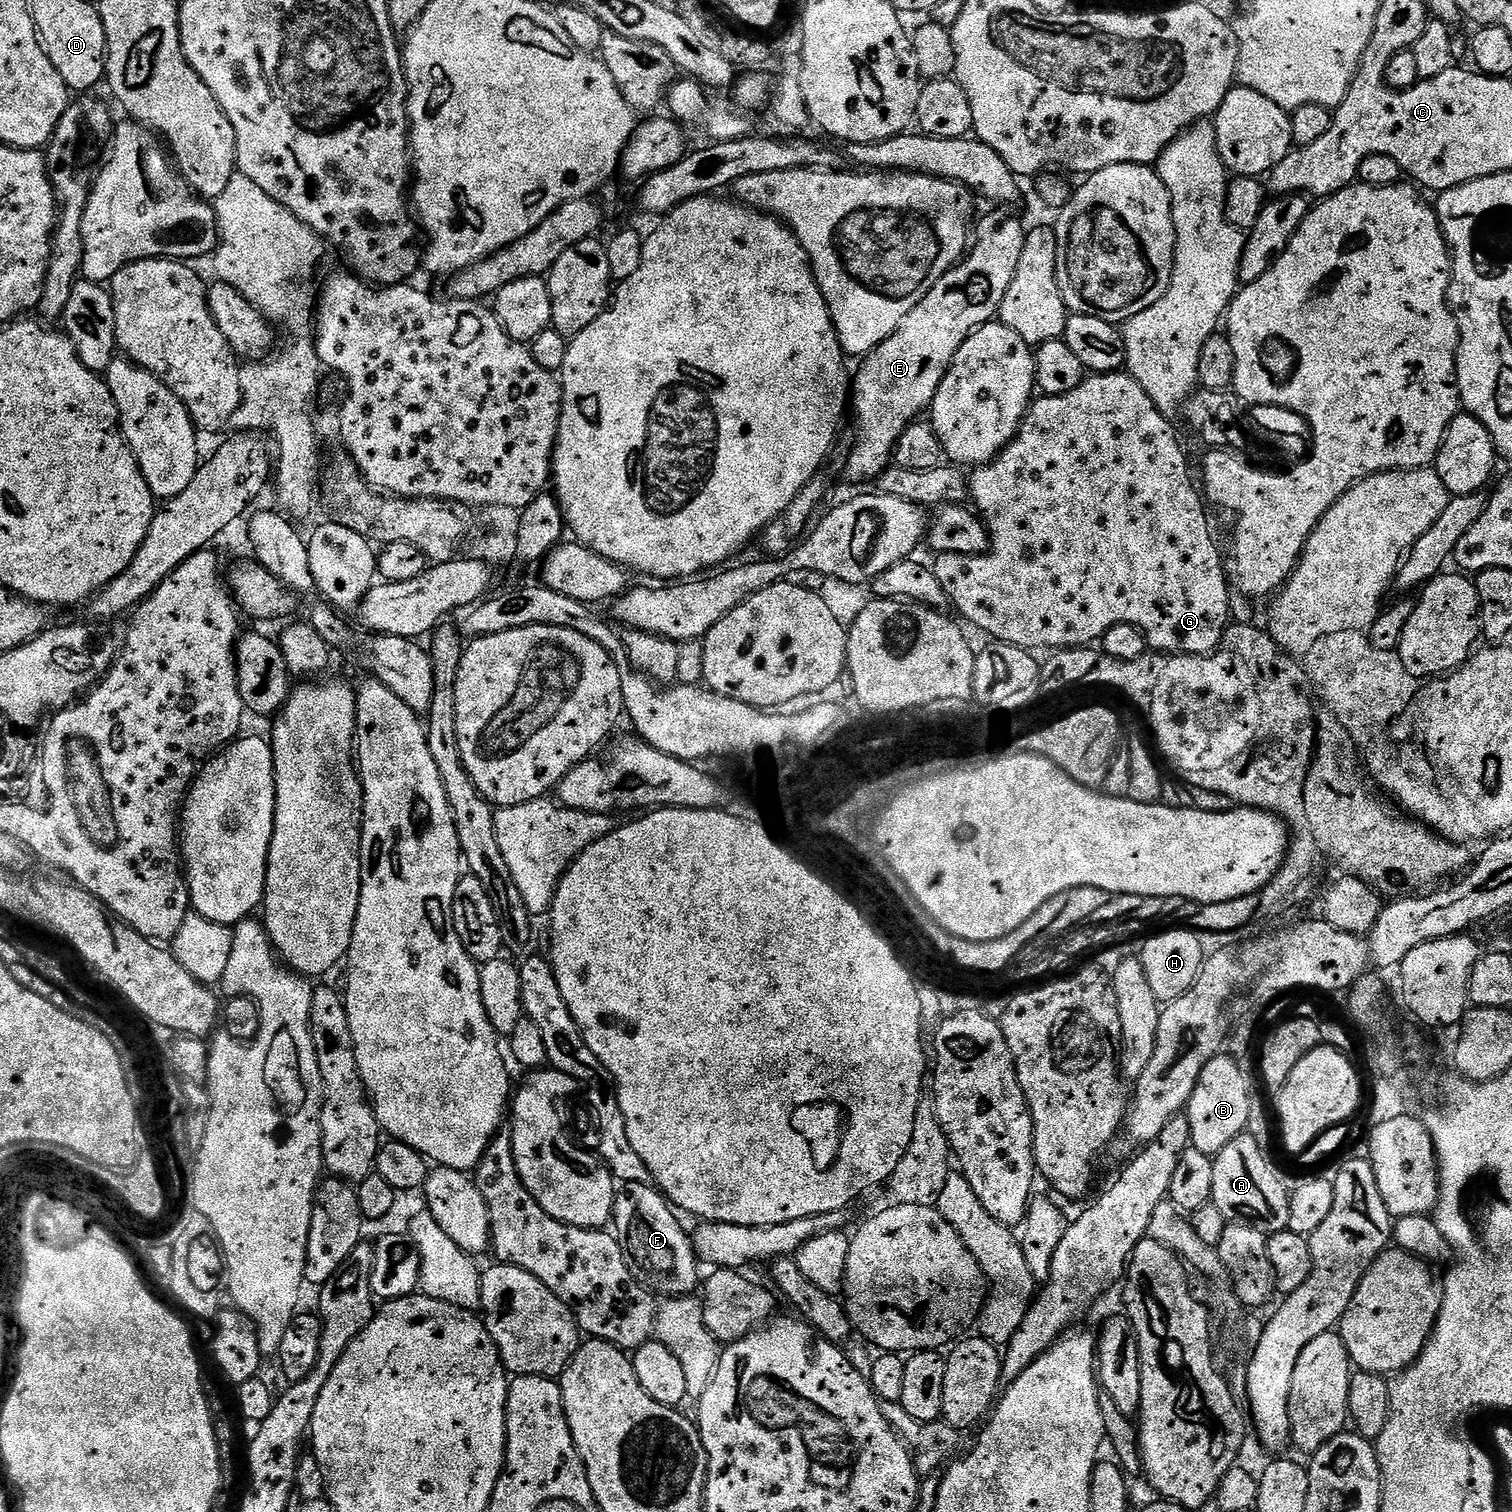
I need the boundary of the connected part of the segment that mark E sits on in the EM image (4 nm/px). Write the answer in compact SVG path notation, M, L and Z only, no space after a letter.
M1016 216L986 217L960 263L938 278L930 294L902 318L890 338L863 357L864 365L857 372L855 369L850 384L850 412L856 415L860 431L844 464L850 479L875 481L893 463L896 443L909 424L931 409L934 394L938 394L938 386L942 386L942 378L962 342L999 313L1002 298L1014 282L1025 235L1026 224Z

